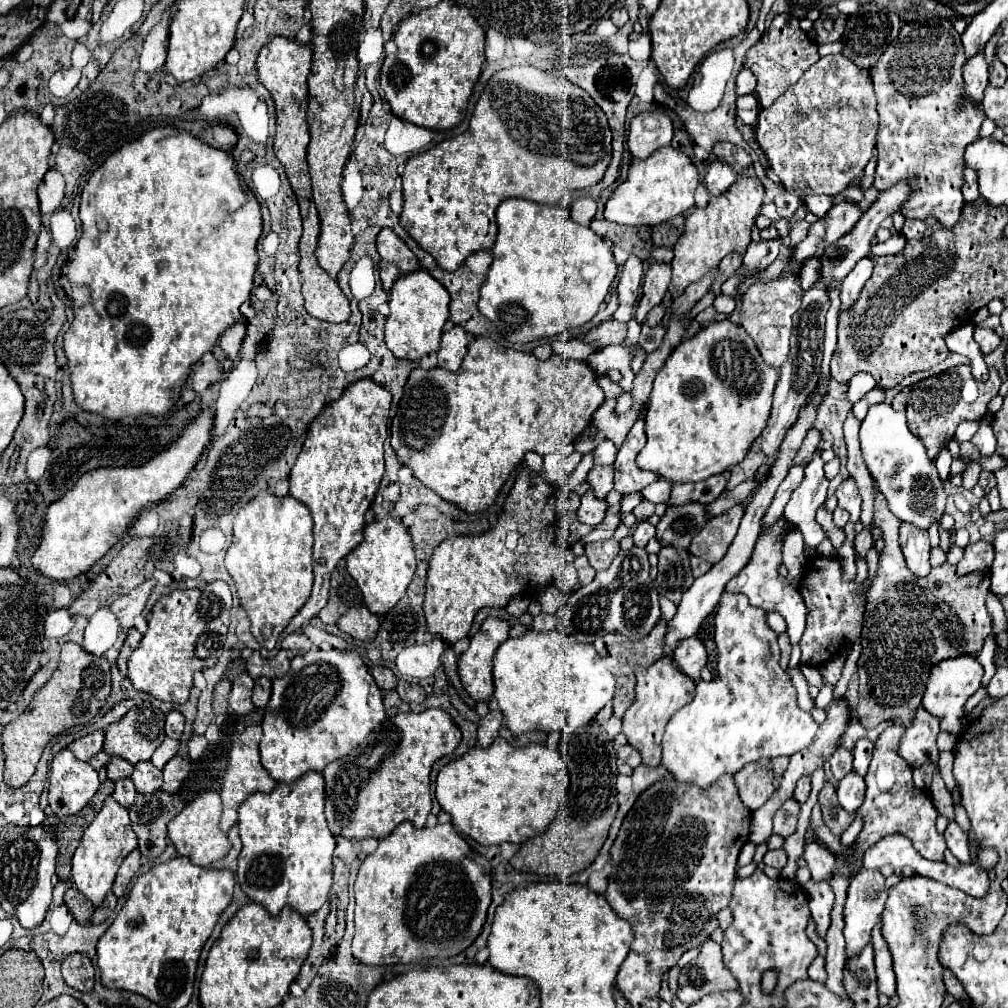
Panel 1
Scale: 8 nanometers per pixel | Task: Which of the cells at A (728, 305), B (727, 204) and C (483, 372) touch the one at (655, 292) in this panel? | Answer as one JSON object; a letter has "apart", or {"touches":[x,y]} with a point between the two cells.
{"A":"apart","B":{"touches":[671,277]},"C":"apart"}

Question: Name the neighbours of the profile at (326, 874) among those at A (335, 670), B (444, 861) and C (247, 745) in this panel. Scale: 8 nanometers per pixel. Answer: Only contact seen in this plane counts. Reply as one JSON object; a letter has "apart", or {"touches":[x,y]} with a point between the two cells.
{"A":{"touches":[300,777]},"B":"apart","C":{"touches":[248,797]}}

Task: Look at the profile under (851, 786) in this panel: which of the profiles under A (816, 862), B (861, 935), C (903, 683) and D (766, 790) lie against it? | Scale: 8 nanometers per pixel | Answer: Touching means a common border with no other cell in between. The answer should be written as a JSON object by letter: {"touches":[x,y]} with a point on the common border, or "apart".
{"A":"apart","B":"apart","C":"apart","D":"apart"}

